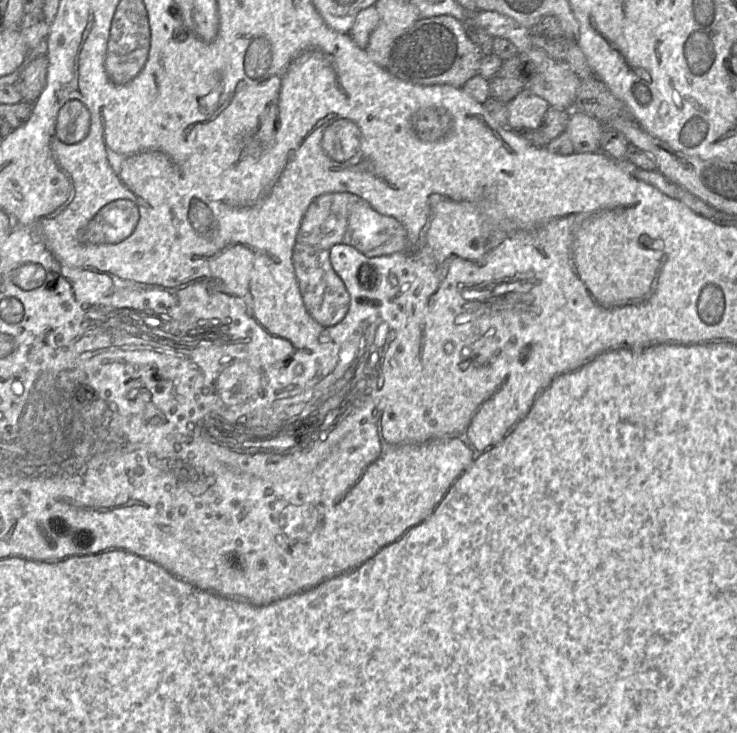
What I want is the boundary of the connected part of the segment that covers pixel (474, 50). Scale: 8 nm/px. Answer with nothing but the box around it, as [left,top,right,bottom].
[385,15,484,87]

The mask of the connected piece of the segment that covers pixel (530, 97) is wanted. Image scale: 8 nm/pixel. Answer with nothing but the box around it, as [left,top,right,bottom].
[507,90,550,129]

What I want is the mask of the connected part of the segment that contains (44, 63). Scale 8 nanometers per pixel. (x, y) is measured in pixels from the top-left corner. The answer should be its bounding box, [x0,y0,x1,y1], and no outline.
[14,55,48,104]

